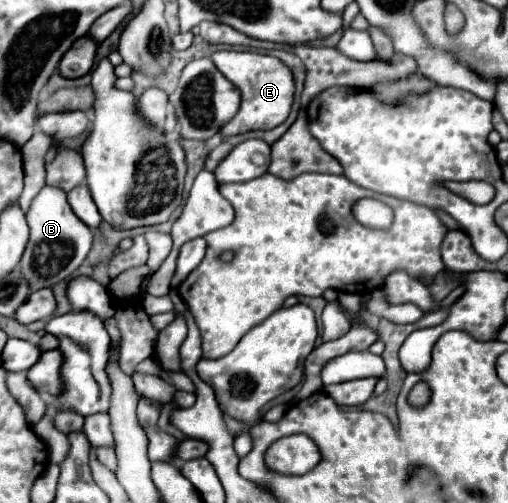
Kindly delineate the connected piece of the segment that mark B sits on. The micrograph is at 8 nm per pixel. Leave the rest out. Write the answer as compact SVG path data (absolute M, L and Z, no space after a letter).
M45 184L33 198L27 212L27 224L31 228L31 238L21 258L21 272L25 272L25 278L35 290L67 280L81 266L93 246L93 230L77 220L69 208L65 190L57 186Z

